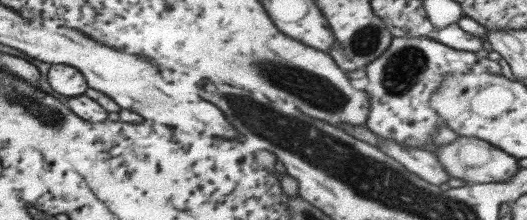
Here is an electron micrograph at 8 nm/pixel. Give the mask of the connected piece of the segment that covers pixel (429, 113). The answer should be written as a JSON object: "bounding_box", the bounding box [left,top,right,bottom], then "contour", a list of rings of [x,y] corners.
{"bounding_box":[362,36,502,149],"contour":[[[424,36],[394,37],[388,48],[372,62],[366,63],[366,66],[362,69],[365,71],[366,80],[368,80],[364,91],[368,93],[368,101],[370,101],[369,116],[365,120],[366,128],[369,128],[370,132],[379,138],[394,140],[396,144],[404,144],[404,146],[416,149],[424,148],[424,146],[431,144],[432,138],[438,132],[438,128],[446,126],[444,119],[428,103],[428,98],[438,90],[438,86],[444,80],[444,76],[454,72],[475,74],[482,74],[484,72],[484,74],[502,76],[502,70],[500,70],[498,61],[490,60],[487,57],[478,57],[475,55],[475,52],[450,48]]]}

